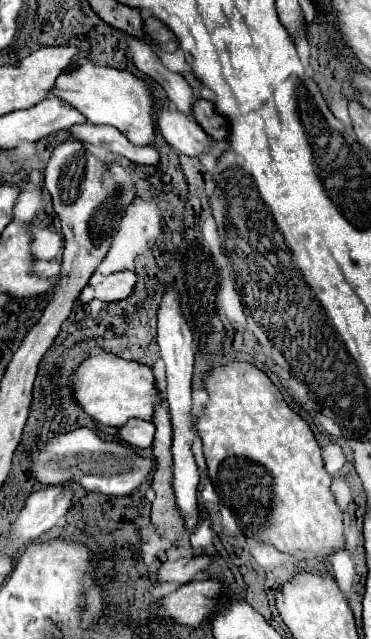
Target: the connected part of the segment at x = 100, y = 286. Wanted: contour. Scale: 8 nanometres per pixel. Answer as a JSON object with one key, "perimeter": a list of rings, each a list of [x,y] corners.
{"perimeter":[[[131,270],[113,272],[109,276],[101,276],[99,272],[95,272],[87,282],[87,286],[83,288],[79,300],[81,302],[91,302],[93,298],[99,298],[103,302],[123,300],[133,292],[135,282],[137,282],[137,274]]]}

